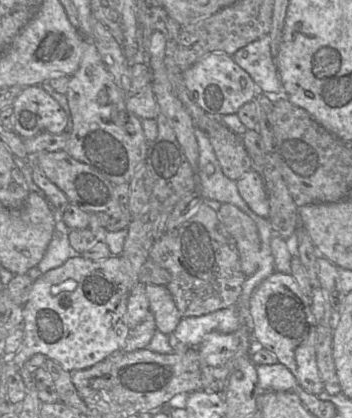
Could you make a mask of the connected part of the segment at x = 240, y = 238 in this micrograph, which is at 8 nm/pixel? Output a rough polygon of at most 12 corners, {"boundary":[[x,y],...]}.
{"boundary":[[230,203],[217,213],[236,241],[243,274],[257,272],[256,223]]}

